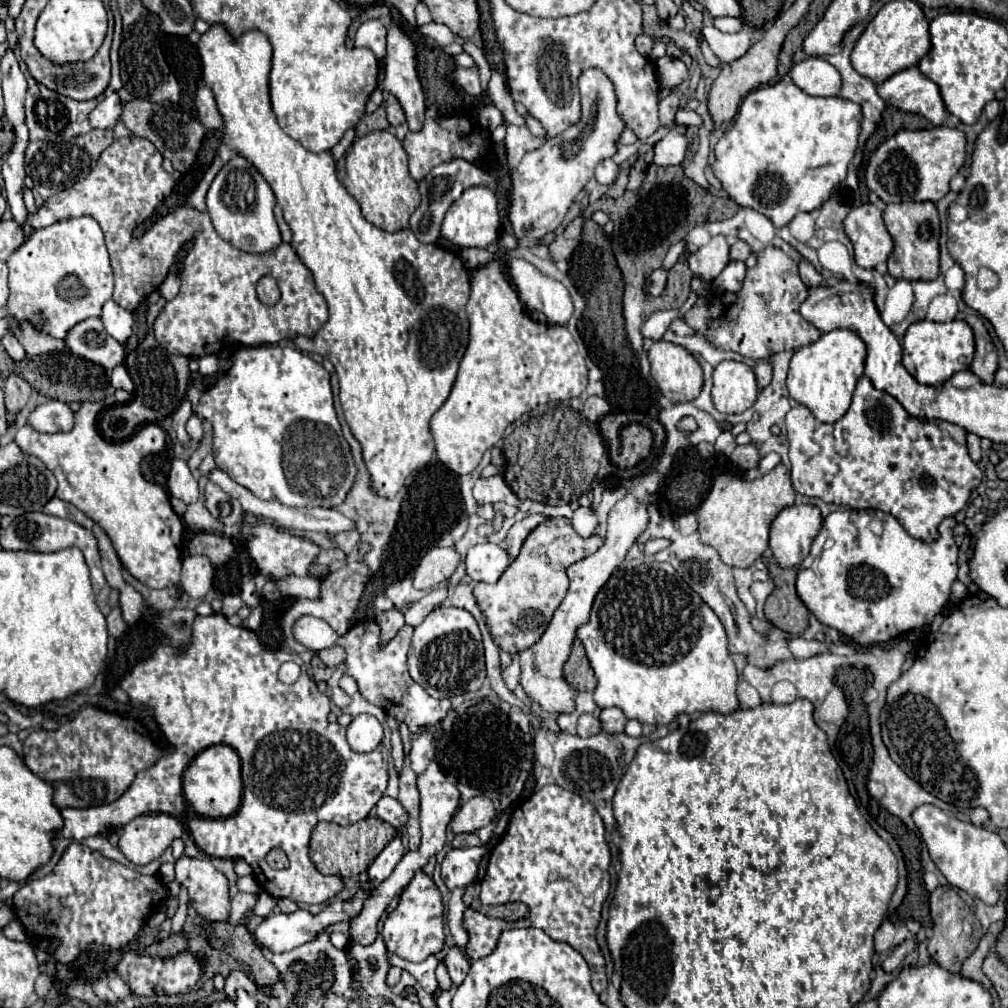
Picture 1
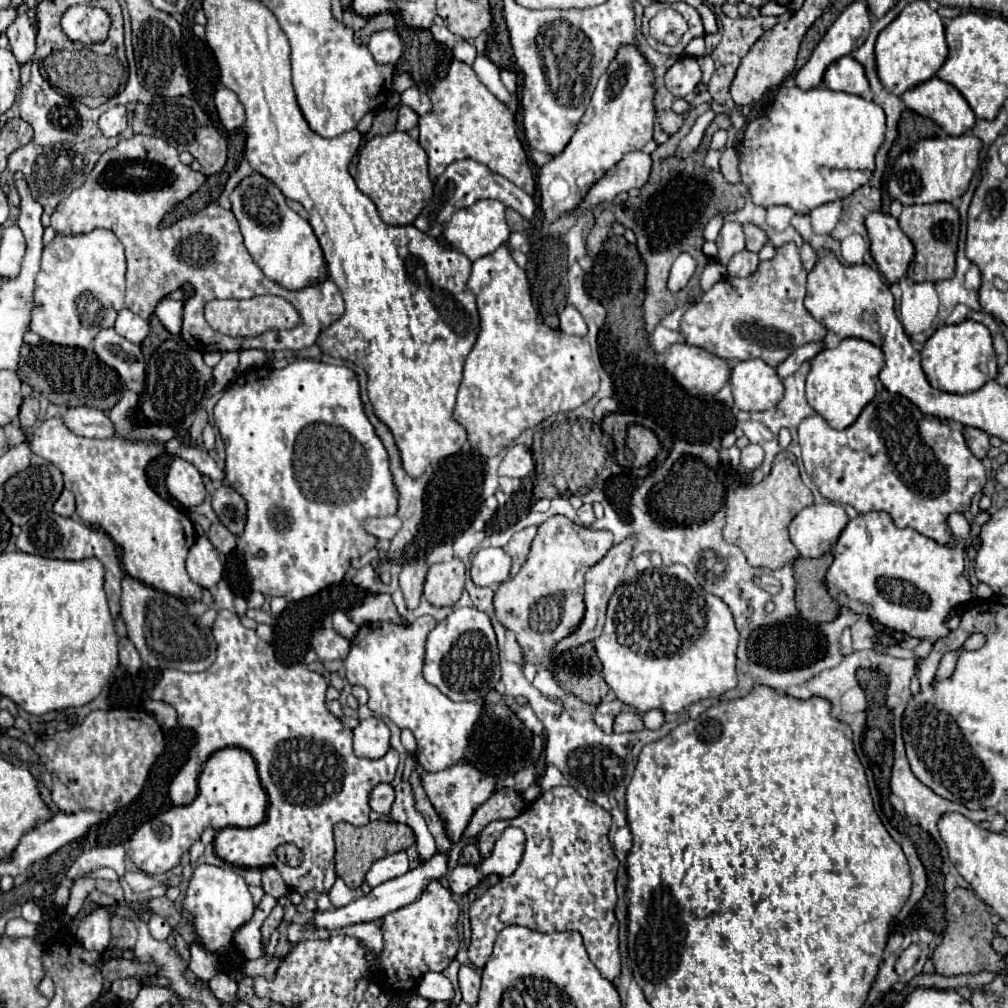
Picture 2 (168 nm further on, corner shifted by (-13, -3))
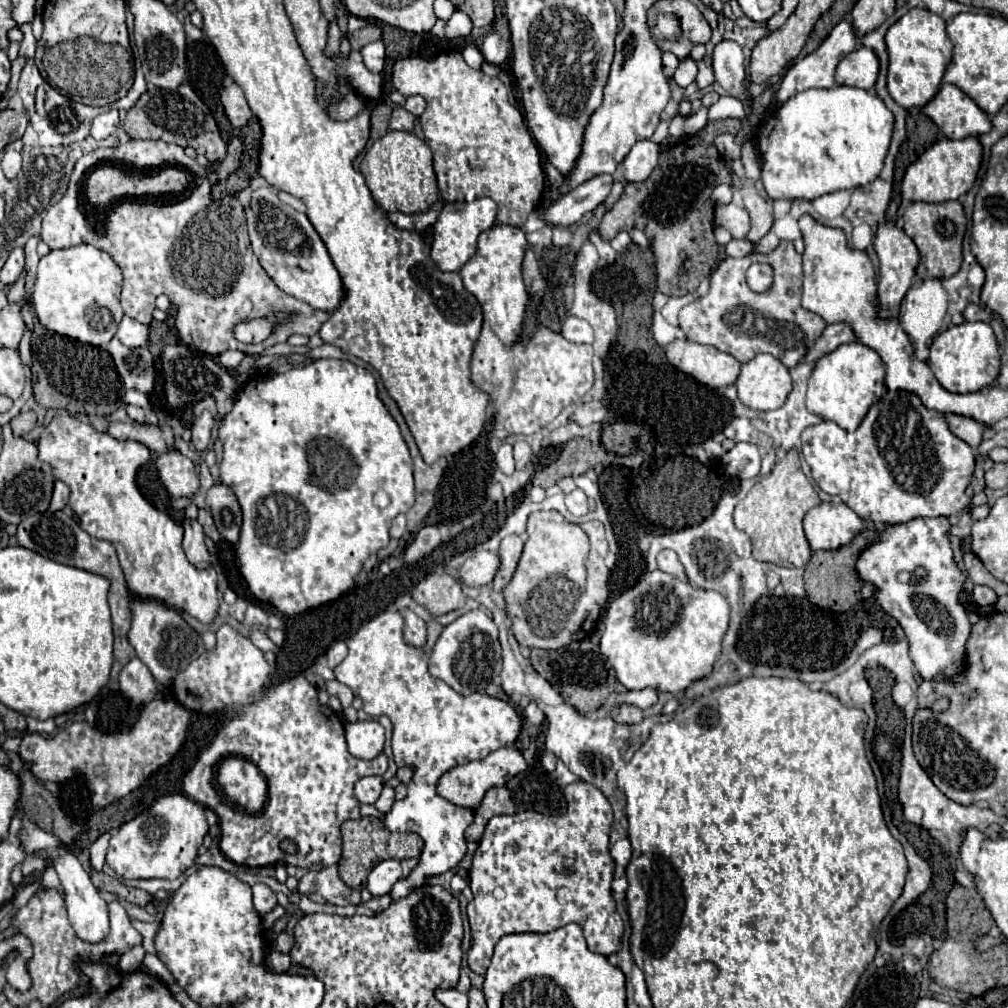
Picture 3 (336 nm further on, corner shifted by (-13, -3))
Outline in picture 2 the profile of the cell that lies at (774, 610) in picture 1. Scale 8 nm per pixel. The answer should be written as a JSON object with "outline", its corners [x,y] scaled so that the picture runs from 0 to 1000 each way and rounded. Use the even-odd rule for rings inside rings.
{"outline":[[[825,550],[813,554],[792,554],[788,558],[790,573],[790,601],[794,611],[808,615],[808,619],[825,617],[833,609],[833,599],[821,589],[817,569],[825,560]]]}

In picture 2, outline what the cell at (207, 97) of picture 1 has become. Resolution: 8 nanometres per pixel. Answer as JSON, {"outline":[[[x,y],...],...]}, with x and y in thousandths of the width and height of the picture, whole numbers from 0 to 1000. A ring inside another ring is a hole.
{"outline":[[[216,87],[214,95],[214,109],[224,129],[234,129],[242,123],[242,105],[236,95],[226,87]]]}

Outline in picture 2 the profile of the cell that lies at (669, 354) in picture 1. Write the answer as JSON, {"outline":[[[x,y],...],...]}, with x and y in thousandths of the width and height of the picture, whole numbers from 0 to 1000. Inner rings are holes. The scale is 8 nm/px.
{"outline":[[[667,341],[659,349],[661,367],[688,393],[708,393],[724,375],[724,361],[685,341]]]}

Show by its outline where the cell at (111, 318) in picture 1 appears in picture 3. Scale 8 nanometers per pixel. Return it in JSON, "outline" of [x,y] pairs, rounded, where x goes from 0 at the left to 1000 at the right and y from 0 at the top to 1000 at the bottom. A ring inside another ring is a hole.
{"outline":[[[123,313],[119,323],[117,323],[117,331],[119,339],[127,345],[137,345],[137,343],[145,343],[147,341],[147,323],[139,321],[137,317]]]}

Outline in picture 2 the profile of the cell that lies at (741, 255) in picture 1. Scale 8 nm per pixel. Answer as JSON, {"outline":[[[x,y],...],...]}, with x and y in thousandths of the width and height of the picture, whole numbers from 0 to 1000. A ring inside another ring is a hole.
{"outline":[[[740,220],[738,222],[738,232],[740,232],[740,248],[744,248],[744,250],[754,250],[754,246],[762,240],[760,230],[750,222]]]}

